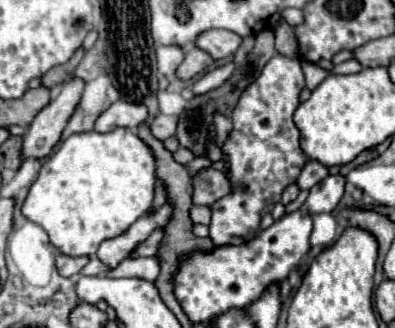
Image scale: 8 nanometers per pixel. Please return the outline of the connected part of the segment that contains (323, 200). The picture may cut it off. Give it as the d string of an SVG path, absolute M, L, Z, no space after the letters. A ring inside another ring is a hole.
M329 175L315 187L311 187L305 207L309 213L331 213L345 193L345 177Z

